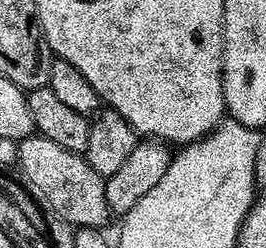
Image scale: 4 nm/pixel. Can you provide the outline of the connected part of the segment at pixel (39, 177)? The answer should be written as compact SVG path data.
M34 133L17 144L16 170L26 177L24 190L41 206L42 212L52 209L75 228L101 229L111 219L105 192L106 176L96 172L84 154L63 149L63 145L55 145L55 141Z

